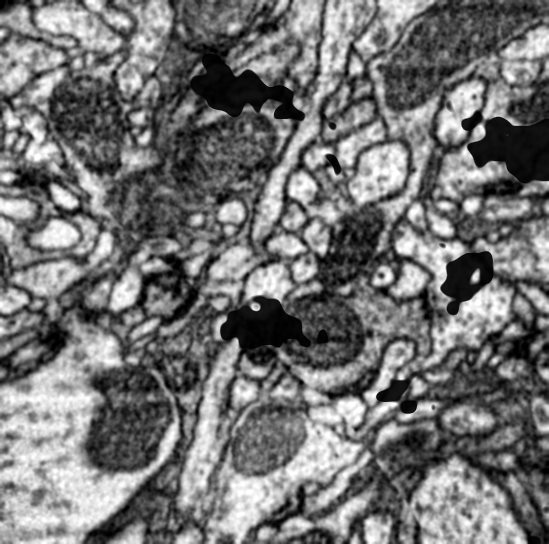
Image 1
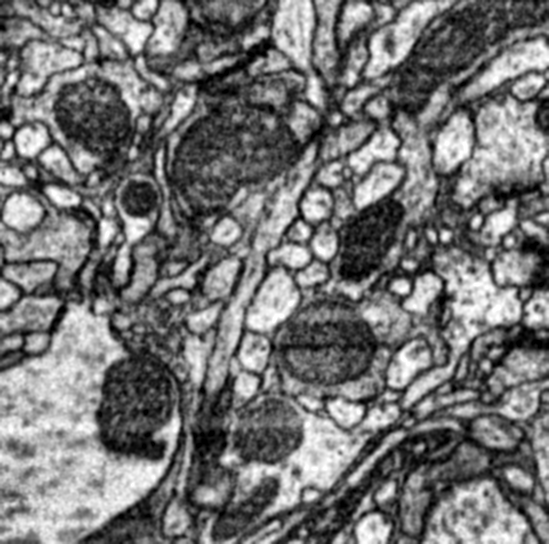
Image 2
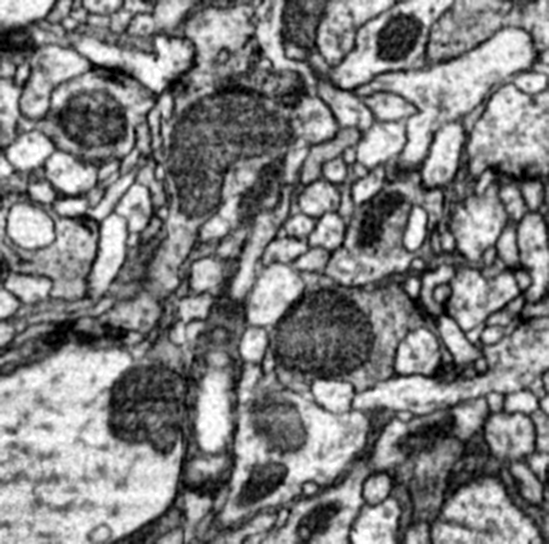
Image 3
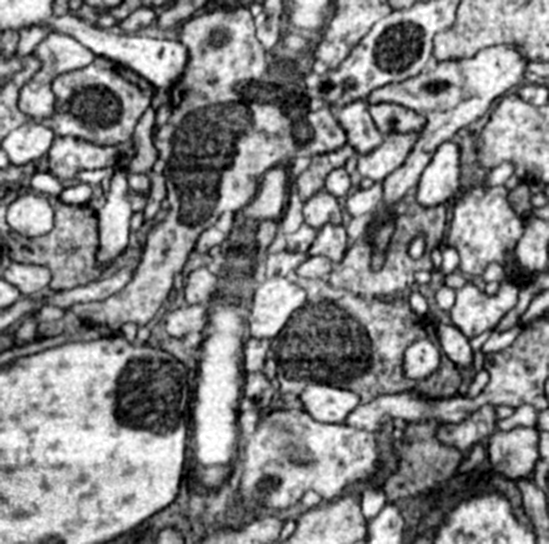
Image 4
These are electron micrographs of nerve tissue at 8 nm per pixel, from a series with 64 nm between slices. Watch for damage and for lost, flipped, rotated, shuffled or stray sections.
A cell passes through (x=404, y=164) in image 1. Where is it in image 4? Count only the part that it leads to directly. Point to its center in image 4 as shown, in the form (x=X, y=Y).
(x=364, y=202)

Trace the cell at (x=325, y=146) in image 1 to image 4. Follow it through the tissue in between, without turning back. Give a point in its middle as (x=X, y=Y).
(x=338, y=183)

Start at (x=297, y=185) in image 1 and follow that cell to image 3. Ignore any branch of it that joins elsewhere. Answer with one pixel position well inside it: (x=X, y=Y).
(x=321, y=197)

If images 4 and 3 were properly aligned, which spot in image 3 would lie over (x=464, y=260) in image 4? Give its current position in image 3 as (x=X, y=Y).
(x=463, y=250)

